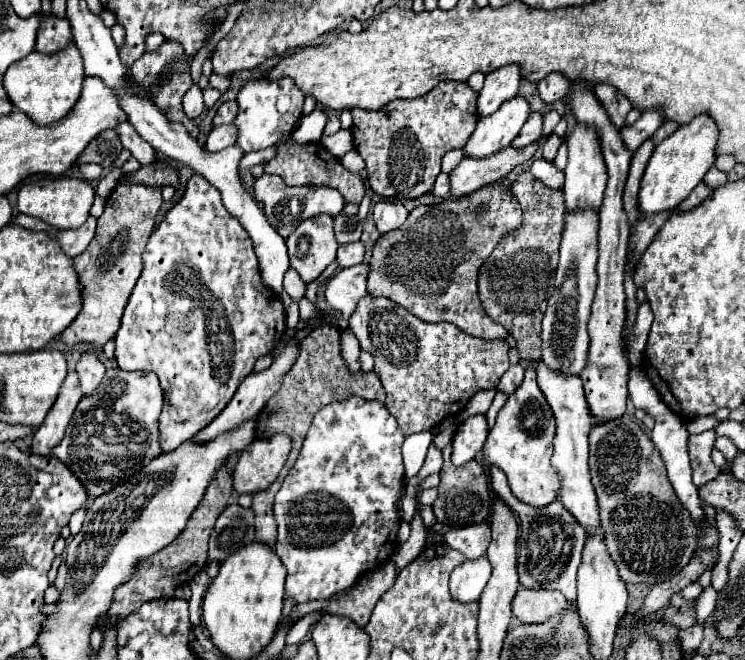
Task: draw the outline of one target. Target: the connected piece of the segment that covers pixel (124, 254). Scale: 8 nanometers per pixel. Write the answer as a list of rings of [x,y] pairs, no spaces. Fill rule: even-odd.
[[[117,182],[115,190],[107,198],[105,212],[97,220],[95,238],[91,240],[87,250],[73,260],[81,282],[83,308],[81,314],[61,334],[65,344],[73,346],[85,342],[103,348],[103,344],[117,334],[125,304],[131,296],[135,282],[139,280],[143,268],[141,254],[145,250],[161,204],[161,188],[133,182]]]

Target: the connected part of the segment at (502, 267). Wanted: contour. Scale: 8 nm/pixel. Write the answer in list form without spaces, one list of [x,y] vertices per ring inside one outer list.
[[[529,170],[521,172],[509,186],[511,194],[523,208],[523,222],[509,232],[493,254],[479,270],[479,298],[485,312],[499,324],[503,324],[517,340],[521,358],[541,358],[541,320],[547,308],[547,300],[553,294],[553,276],[559,260],[559,240],[563,232],[565,198],[563,192],[547,188]]]

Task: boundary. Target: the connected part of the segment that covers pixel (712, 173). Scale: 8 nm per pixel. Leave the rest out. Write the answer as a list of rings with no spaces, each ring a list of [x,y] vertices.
[[[711,166],[711,168],[709,168],[709,172],[705,174],[703,182],[705,182],[705,184],[711,184],[711,186],[715,188],[715,186],[719,186],[719,184],[725,184],[727,180],[725,180],[725,174],[723,174],[721,170],[717,170],[715,166]]]

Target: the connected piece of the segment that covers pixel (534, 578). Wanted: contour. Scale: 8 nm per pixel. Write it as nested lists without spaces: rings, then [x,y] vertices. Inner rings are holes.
[[[511,494],[503,496],[507,504],[517,512],[521,522],[519,536],[519,582],[525,588],[545,588],[559,590],[567,600],[577,600],[577,568],[581,562],[581,550],[585,544],[585,530],[571,512],[565,512],[559,502],[553,502],[543,508],[533,508],[517,502]]]

